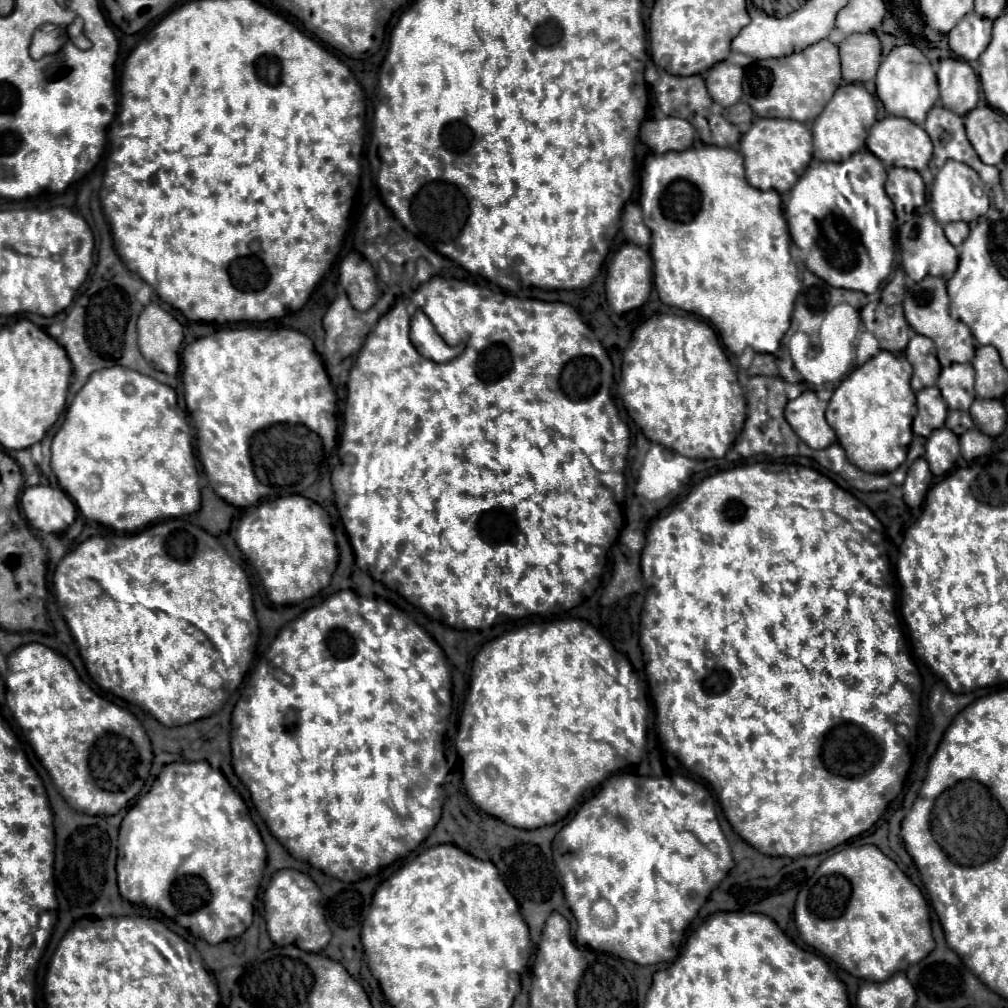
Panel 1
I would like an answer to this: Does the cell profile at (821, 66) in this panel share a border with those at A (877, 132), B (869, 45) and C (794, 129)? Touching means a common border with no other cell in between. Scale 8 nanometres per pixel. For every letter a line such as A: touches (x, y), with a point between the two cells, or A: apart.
A: apart
B: touches (840, 63)
C: touches (783, 118)

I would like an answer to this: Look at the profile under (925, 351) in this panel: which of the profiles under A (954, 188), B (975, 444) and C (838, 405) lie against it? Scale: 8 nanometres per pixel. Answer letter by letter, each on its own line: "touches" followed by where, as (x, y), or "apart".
A: apart
B: apart
C: touches (911, 378)

